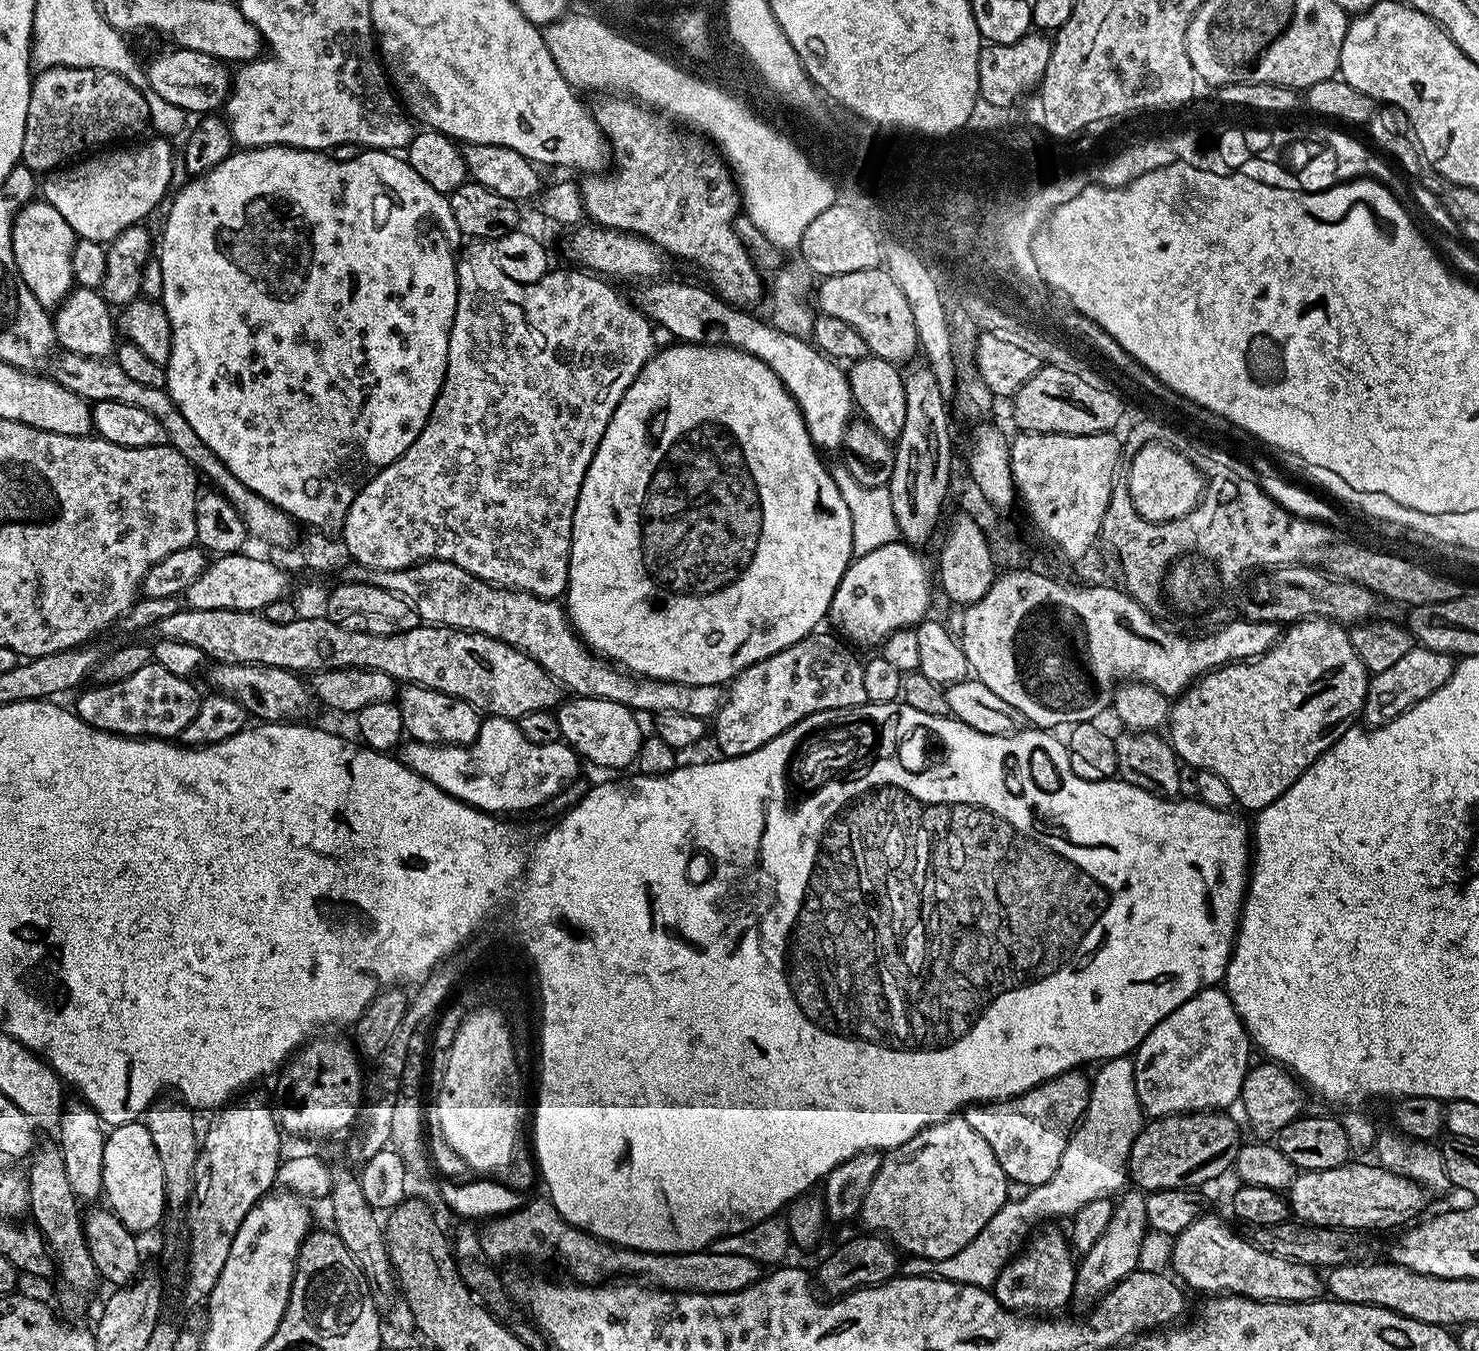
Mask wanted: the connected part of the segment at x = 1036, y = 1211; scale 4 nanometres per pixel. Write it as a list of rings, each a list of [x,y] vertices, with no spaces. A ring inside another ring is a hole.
[[[1119,1056],[1103,1061],[1096,1070],[1096,1077],[1093,1075],[1090,1080],[1092,1089],[1084,1118],[1068,1139],[1062,1162],[1058,1162],[1058,1170],[1054,1170],[1054,1178],[1042,1186],[1027,1189],[1021,1200],[1009,1199],[1002,1210],[998,1210],[998,1214],[986,1222],[979,1234],[966,1242],[962,1250],[958,1250],[958,1254],[945,1260],[908,1256],[902,1264],[907,1275],[938,1276],[941,1280],[991,1289],[998,1274],[1020,1251],[1033,1229],[1045,1222],[1056,1222],[1059,1216],[1071,1218],[1091,1200],[1115,1197],[1125,1187],[1123,1184],[1129,1183],[1130,1150],[1134,1146],[1134,1138],[1138,1138],[1146,1123],[1138,1102],[1138,1090],[1134,1086],[1134,1063],[1128,1056]]]

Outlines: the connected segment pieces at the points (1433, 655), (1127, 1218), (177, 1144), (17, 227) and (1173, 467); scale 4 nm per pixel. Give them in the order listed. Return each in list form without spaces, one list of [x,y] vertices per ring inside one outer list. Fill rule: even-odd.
[[[1419,646],[1412,647],[1409,652],[1402,654],[1402,658],[1398,658],[1398,662],[1394,662],[1394,666],[1375,673],[1369,679],[1368,693],[1364,699],[1362,711],[1362,720],[1365,720],[1363,723],[1369,729],[1381,728],[1394,717],[1401,716],[1410,706],[1422,702],[1422,698],[1434,694],[1438,686],[1445,684],[1450,678],[1453,667],[1453,657],[1446,652]]]
[[[1140,1190],[1131,1191],[1125,1191],[1119,1197],[1120,1204],[1118,1200],[1113,1207],[1110,1226],[1106,1226],[1102,1238],[1098,1238],[1098,1242],[1094,1242],[1094,1246],[1090,1246],[1090,1250],[1083,1253],[1082,1259],[1077,1263],[1076,1281],[1072,1291],[1072,1299],[1077,1305],[1095,1305],[1096,1301],[1102,1299],[1118,1282],[1122,1282],[1122,1278],[1141,1267],[1140,1251],[1144,1248],[1144,1232],[1149,1231],[1145,1193]]]
[[[157,1099],[144,1115],[144,1123],[150,1130],[154,1148],[161,1159],[164,1182],[165,1207],[169,1213],[183,1213],[191,1203],[193,1192],[193,1171],[196,1168],[200,1138],[197,1132],[195,1113],[183,1101]]]
[[[33,198],[14,218],[14,262],[26,286],[30,286],[30,294],[38,298],[43,308],[59,308],[74,287],[72,255],[77,239],[76,231],[70,226],[70,222],[66,222],[66,218],[62,218],[62,214],[58,214],[58,210],[54,210],[54,206],[50,206],[43,198]]]
[[[1156,440],[1141,445],[1132,456],[1126,475],[1131,501],[1140,517],[1152,523],[1160,523],[1176,520],[1193,511],[1204,493],[1206,481],[1188,459]]]

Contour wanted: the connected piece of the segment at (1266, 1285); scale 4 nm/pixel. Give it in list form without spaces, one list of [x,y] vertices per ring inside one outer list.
[[[1201,1214],[1190,1226],[1175,1233],[1173,1239],[1176,1241],[1172,1244],[1171,1271],[1189,1289],[1208,1292],[1204,1294],[1249,1296],[1252,1300],[1278,1300],[1282,1304],[1321,1299],[1322,1276],[1317,1269],[1286,1258],[1274,1258],[1274,1254],[1258,1250],[1251,1239],[1243,1240],[1226,1221],[1208,1215]]]

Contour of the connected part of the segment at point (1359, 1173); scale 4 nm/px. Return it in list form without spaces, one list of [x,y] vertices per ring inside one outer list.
[[[1349,1162],[1321,1172],[1301,1171],[1292,1184],[1286,1189],[1286,1199],[1291,1215],[1297,1221],[1314,1224],[1317,1228],[1346,1228],[1349,1230],[1365,1230],[1364,1228],[1392,1228],[1395,1224],[1407,1225],[1420,1211],[1427,1209],[1430,1204],[1429,1193],[1415,1184],[1410,1178],[1381,1168],[1379,1163],[1355,1164]]]

